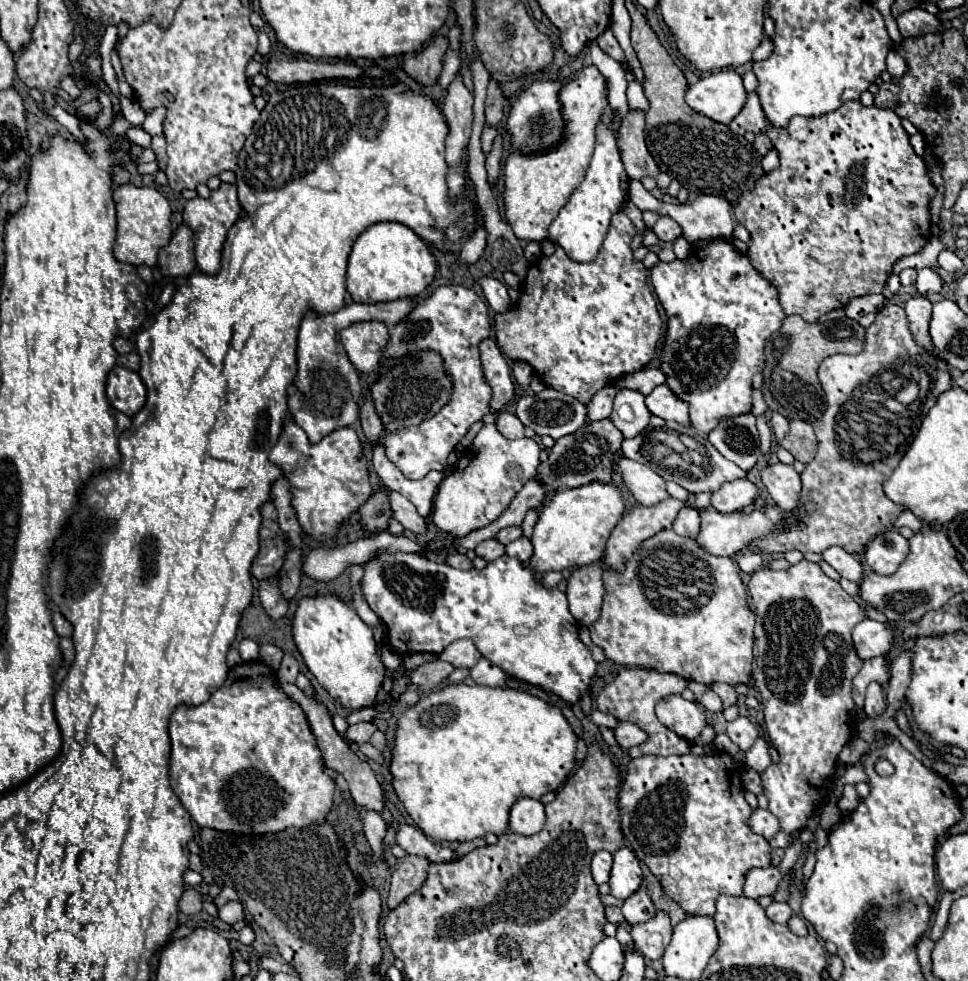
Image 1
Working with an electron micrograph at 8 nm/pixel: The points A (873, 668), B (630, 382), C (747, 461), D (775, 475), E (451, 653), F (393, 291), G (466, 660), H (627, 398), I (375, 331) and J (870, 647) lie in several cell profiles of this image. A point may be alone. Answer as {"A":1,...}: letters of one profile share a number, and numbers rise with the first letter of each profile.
{"A":1,"B":2,"C":3,"D":4,"E":5,"F":6,"G":5,"H":7,"I":8,"J":9}

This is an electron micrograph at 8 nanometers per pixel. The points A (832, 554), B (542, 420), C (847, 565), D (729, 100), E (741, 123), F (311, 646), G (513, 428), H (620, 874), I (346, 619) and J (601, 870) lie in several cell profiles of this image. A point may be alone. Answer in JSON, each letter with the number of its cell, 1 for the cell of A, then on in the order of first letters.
{"A":1,"B":2,"C":1,"D":3,"E":4,"F":5,"G":6,"H":7,"I":5,"J":8}

